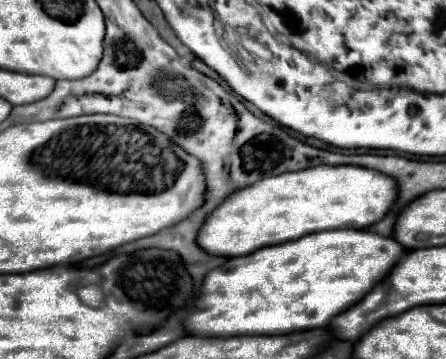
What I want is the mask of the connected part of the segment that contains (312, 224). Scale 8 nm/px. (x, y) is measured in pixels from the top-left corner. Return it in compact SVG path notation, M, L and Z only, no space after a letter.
M314 166L298 172L284 172L280 176L264 178L230 198L212 212L198 234L198 244L216 256L244 256L268 244L282 244L288 240L298 240L306 234L334 230L334 228L368 228L380 222L396 204L396 180L388 174L378 174L372 168L360 166Z

